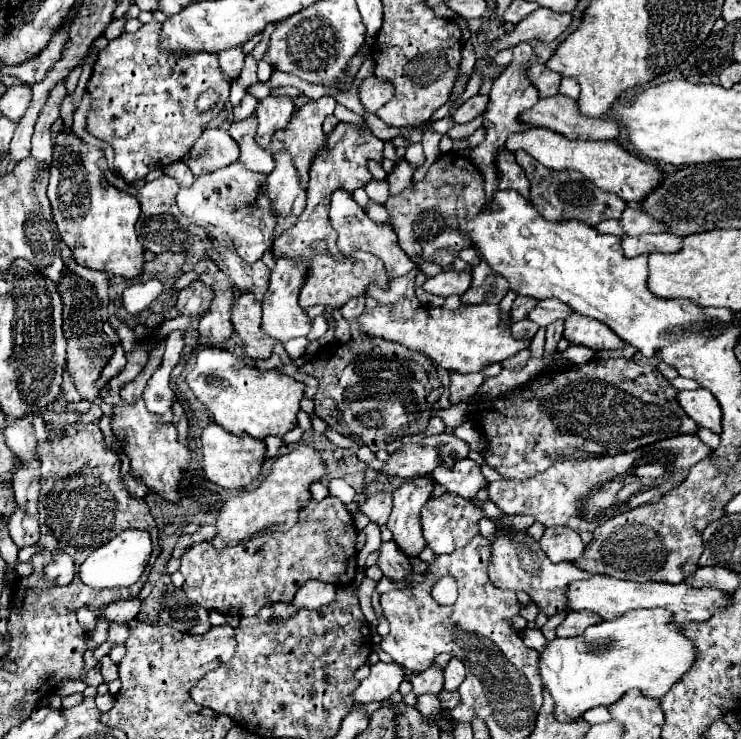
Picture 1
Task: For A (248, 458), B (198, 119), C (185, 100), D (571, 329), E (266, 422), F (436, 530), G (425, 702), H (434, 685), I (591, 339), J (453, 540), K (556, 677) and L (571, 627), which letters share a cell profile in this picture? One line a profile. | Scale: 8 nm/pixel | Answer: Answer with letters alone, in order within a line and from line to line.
A
B C
D I
E
F J
G
H
K
L

